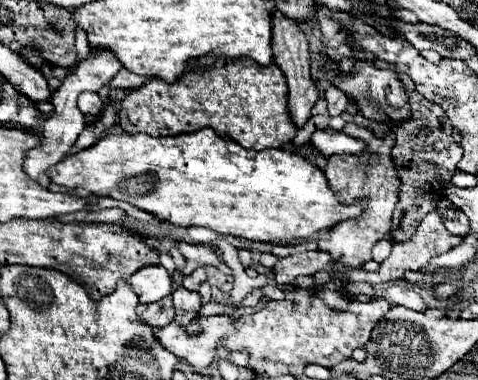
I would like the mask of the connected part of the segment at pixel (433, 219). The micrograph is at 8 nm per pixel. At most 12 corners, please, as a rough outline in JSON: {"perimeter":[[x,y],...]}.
{"perimeter":[[433,209],[415,235],[395,243],[379,271],[347,269],[331,285],[369,285],[403,279],[433,257],[453,249],[461,237],[445,229]]}

